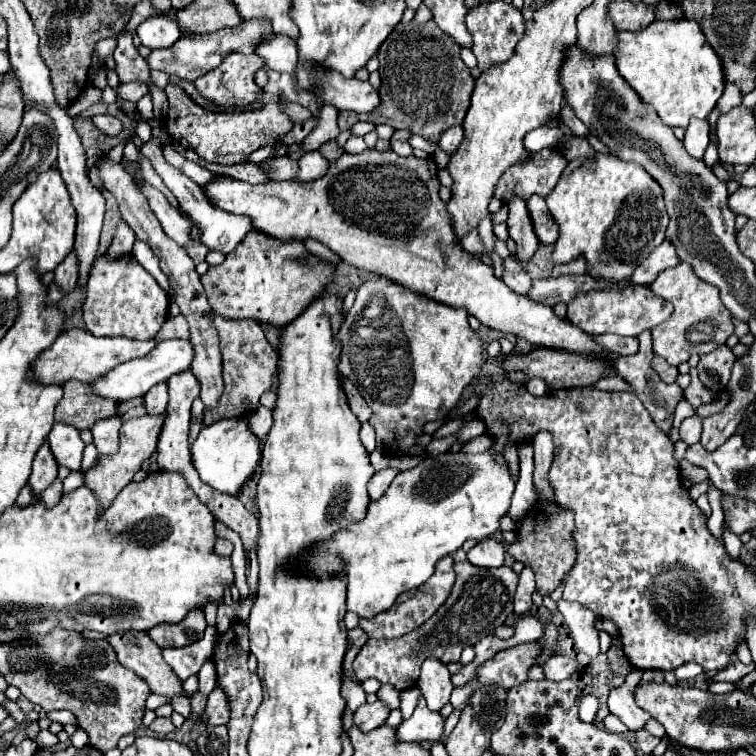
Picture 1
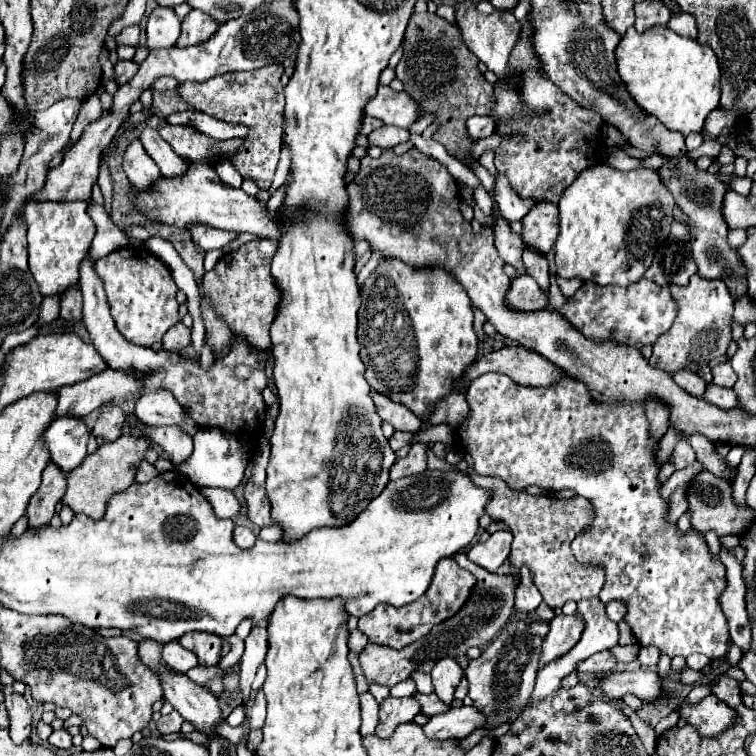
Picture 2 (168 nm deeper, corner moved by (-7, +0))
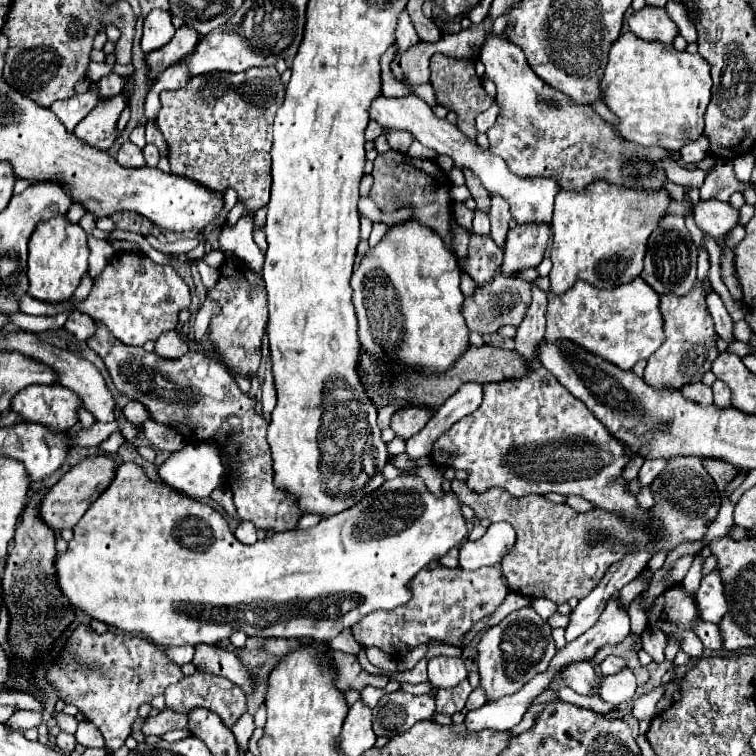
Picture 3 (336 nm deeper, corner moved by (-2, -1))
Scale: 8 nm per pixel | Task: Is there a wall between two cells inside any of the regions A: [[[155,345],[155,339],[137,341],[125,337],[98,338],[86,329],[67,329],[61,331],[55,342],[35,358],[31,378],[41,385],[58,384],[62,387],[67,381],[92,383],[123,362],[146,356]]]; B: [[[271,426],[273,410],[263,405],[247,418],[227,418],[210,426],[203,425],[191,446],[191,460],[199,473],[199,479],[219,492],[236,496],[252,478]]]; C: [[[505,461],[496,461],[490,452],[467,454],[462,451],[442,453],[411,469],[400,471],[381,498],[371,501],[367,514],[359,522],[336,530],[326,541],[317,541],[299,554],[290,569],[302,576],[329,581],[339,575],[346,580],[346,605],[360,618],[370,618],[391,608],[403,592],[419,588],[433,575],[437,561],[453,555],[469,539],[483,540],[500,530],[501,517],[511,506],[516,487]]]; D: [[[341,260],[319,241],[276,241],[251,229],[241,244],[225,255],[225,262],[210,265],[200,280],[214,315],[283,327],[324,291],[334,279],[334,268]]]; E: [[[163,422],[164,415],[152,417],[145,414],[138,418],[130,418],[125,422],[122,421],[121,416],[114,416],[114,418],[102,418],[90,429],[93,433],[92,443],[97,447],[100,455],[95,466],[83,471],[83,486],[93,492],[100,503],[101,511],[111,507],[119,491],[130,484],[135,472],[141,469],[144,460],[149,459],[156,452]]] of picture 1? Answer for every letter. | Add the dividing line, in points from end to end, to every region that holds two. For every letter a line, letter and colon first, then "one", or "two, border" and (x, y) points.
A: one
B: two, border (247, 418), (247, 427), (258, 439), (258, 444), (261, 448)
C: one
D: two, border (304, 243), (304, 247), (309, 252), (329, 261), (335, 266)
E: two, border (122, 421), (119, 428), (117, 450), (109, 455), (100, 455)

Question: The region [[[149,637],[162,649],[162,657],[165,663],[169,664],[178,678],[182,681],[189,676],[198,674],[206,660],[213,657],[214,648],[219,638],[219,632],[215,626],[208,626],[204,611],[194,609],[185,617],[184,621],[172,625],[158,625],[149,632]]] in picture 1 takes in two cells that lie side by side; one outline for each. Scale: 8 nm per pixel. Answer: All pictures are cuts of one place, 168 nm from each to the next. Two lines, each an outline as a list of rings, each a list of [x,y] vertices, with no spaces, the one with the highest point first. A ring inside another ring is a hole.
[[[194,609],[184,621],[172,625],[155,626],[148,633],[161,649],[181,648],[201,640],[207,627],[204,611]]]
[[[208,626],[203,638],[194,644],[181,648],[162,649],[163,660],[178,674],[178,678],[185,681],[189,676],[198,674],[203,663],[213,657],[219,636],[215,626]]]

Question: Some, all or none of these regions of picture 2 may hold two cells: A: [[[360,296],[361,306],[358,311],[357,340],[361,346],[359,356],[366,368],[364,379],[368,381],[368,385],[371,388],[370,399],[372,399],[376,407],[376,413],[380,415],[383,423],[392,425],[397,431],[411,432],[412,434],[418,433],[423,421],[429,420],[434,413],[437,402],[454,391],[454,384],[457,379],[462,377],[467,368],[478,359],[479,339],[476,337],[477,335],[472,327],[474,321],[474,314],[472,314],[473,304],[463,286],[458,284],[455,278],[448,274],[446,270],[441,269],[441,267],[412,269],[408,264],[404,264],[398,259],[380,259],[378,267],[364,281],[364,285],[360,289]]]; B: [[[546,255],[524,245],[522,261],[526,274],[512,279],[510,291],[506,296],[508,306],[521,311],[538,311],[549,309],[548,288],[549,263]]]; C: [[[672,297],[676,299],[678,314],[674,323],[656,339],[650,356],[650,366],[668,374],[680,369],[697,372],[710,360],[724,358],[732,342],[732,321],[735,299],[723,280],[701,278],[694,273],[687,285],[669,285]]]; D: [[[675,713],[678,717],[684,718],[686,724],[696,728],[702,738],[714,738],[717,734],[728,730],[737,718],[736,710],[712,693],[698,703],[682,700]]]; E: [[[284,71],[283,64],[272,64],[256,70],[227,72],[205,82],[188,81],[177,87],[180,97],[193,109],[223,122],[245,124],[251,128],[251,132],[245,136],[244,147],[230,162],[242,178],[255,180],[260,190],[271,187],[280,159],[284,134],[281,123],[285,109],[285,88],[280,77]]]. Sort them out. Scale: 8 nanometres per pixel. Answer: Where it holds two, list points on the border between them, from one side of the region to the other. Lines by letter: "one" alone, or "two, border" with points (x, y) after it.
A: two, border (371, 389), (373, 388), (392, 400), (405, 405), (423, 420)
B: two, border (527, 272), (541, 289), (547, 290)
C: one
D: one
E: one

